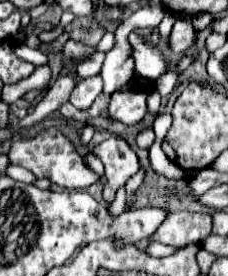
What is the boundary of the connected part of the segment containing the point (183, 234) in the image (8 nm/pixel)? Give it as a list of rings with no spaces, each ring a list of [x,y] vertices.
[[[173,211],[167,215],[157,233],[149,239],[149,243],[159,241],[163,245],[173,245],[181,249],[191,241],[203,241],[207,235],[211,235],[211,215]]]

